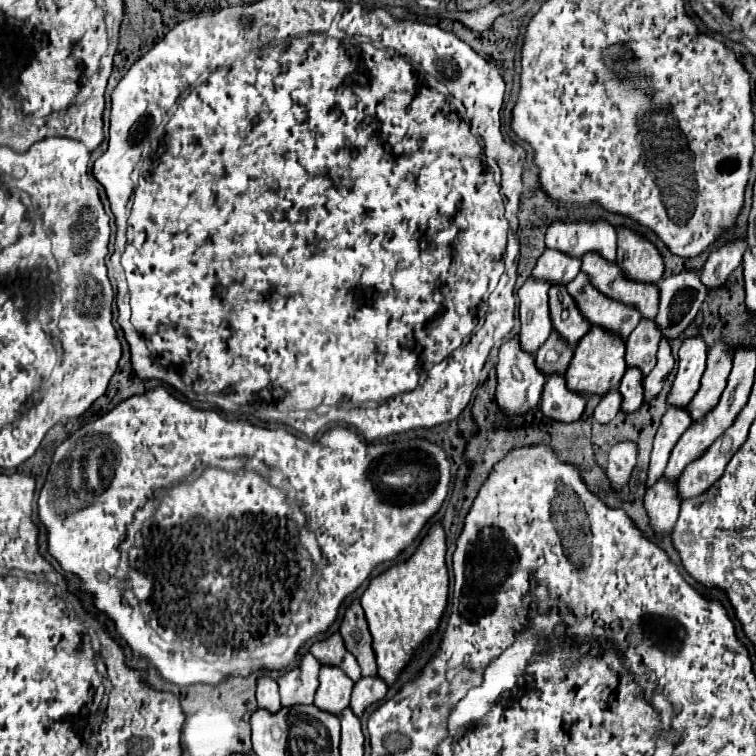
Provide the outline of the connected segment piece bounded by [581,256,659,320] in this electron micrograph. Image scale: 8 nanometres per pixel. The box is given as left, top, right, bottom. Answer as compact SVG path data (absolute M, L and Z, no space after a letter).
M585 256L581 262L581 272L587 274L591 284L603 292L607 298L635 308L641 318L653 320L659 304L659 288L655 284L631 284L619 276L615 264L599 260L599 256Z

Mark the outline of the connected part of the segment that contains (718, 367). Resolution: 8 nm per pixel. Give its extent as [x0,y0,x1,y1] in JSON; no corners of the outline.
[687,342,733,422]

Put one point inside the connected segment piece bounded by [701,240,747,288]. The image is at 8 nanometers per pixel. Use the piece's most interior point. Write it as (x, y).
(722, 262)

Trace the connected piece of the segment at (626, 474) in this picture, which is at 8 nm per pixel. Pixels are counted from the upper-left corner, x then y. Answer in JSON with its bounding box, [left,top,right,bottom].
[605,442,637,492]

